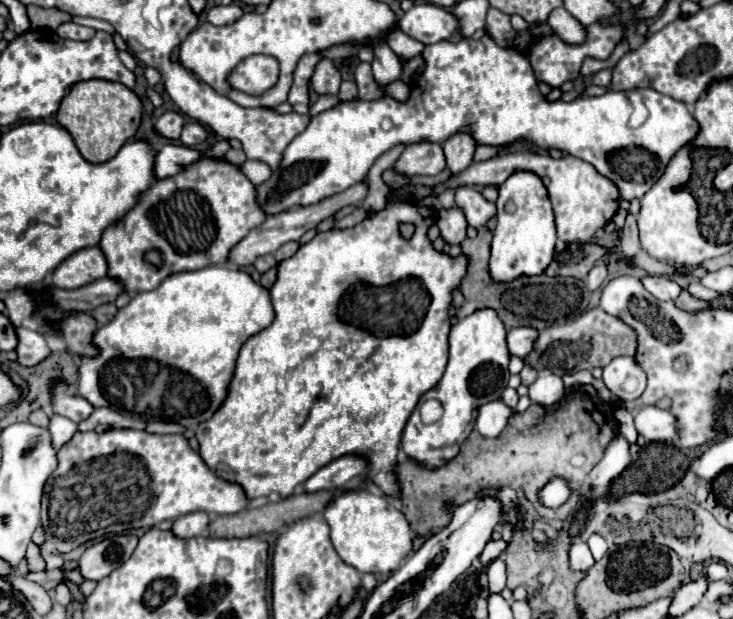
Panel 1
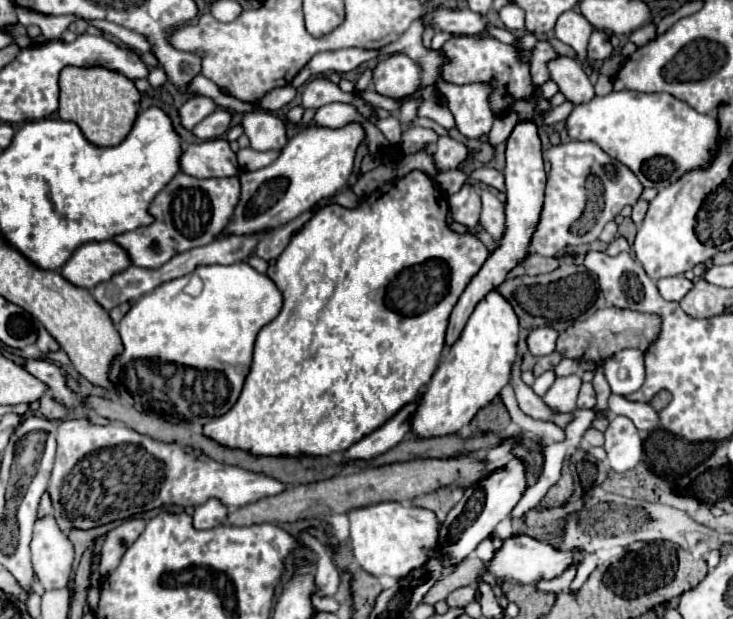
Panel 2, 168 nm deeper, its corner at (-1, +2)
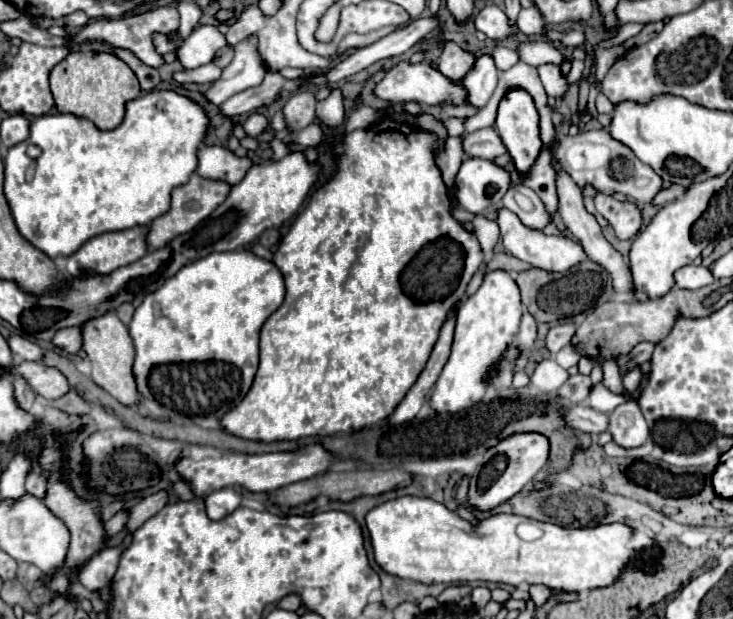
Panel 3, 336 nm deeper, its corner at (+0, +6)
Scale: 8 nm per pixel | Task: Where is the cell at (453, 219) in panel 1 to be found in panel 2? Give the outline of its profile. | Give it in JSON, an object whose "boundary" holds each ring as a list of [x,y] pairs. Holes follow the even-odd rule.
{"boundary":[[[464,184],[460,192],[452,194],[448,200],[448,206],[450,206],[450,216],[456,222],[466,224],[468,228],[474,228],[478,224],[482,202],[480,202],[478,190],[472,184]]]}

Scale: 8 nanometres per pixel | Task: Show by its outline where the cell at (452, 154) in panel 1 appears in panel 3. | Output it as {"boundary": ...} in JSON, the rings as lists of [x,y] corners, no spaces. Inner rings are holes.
{"boundary":[[[481,56],[473,70],[469,70],[469,74],[465,74],[465,78],[461,80],[453,80],[457,82],[457,86],[465,86],[465,92],[467,92],[467,102],[465,104],[471,104],[475,108],[483,108],[495,86],[497,86],[497,68],[493,64],[493,60],[489,56]]]}

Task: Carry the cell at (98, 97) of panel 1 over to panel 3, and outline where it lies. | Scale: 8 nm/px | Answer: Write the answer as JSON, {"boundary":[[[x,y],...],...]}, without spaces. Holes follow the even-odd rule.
{"boundary":[[[71,52],[51,70],[51,92],[59,112],[71,112],[91,120],[99,130],[115,130],[125,118],[125,106],[141,90],[131,68],[113,54]]]}

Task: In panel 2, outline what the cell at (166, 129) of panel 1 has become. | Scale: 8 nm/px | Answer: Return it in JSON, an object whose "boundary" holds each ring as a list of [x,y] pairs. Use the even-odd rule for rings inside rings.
{"boundary":[[[192,96],[182,108],[180,108],[180,120],[184,128],[194,128],[198,122],[202,122],[206,116],[210,116],[218,104],[208,96]]]}

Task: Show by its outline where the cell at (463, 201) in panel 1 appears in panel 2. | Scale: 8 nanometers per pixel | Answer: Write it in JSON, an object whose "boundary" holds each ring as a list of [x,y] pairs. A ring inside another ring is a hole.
{"boundary":[[[480,192],[482,196],[482,214],[480,214],[480,224],[486,228],[488,234],[494,236],[496,242],[502,242],[504,230],[506,230],[506,212],[504,212],[504,202],[490,192]]]}

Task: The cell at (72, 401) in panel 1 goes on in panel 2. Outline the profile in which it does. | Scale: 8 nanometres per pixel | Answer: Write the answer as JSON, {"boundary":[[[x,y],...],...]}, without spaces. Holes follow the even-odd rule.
{"boundary":[[[32,358],[32,360],[24,362],[24,368],[30,374],[34,374],[38,380],[42,380],[42,382],[46,382],[50,386],[50,394],[54,396],[54,400],[58,400],[58,402],[62,402],[66,406],[72,404],[74,392],[66,386],[66,376],[56,364],[48,362],[48,360],[34,360]]]}

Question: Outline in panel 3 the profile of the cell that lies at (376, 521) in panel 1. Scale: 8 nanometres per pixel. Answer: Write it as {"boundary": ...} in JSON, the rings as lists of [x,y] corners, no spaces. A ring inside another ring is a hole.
{"boundary":[[[401,496],[375,506],[373,510],[367,512],[365,524],[369,530],[375,562],[387,574],[395,574],[399,578],[411,578],[415,582],[425,582],[425,584],[483,580],[483,582],[501,582],[501,584],[519,586],[527,582],[527,584],[545,584],[553,590],[581,592],[581,590],[613,584],[631,556],[631,550],[627,548],[631,530],[625,524],[599,524],[595,528],[575,530],[575,528],[561,528],[555,524],[537,522],[525,516],[495,514],[495,516],[489,516],[487,520],[481,520],[479,526],[475,528],[467,520],[459,518],[455,512],[447,510],[443,504],[431,498],[417,498],[417,496]],[[519,524],[537,526],[541,530],[539,538],[523,540],[517,534]]]}

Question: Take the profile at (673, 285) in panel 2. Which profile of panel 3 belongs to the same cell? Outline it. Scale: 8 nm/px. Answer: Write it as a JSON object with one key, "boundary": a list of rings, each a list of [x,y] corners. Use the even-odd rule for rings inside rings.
{"boundary":[[[683,266],[675,274],[675,286],[681,290],[697,290],[711,282],[713,282],[713,276],[705,266]]]}

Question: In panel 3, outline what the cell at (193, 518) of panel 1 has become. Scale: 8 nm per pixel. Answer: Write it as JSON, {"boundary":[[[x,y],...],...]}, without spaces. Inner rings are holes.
{"boundary":[[[221,488],[205,496],[205,512],[211,520],[221,520],[241,506],[241,496],[233,488]]]}

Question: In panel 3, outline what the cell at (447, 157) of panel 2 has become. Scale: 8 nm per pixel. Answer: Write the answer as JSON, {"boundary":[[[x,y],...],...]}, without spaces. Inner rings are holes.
{"boundary":[[[483,128],[477,132],[463,134],[463,152],[467,158],[485,158],[493,160],[495,156],[505,154],[505,146],[495,132],[495,128]]]}

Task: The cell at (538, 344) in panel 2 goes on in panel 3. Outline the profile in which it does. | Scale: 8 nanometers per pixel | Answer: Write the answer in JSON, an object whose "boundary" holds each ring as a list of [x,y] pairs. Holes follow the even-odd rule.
{"boundary":[[[559,324],[555,328],[551,328],[545,336],[545,348],[551,354],[557,354],[563,346],[567,346],[571,342],[571,336],[575,334],[575,324]]]}

